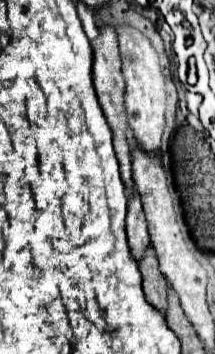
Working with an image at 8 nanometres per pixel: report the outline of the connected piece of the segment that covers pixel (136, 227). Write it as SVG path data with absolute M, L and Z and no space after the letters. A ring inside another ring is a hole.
M137 195L129 197L129 211L127 211L127 237L129 247L133 253L133 259L139 263L141 255L145 255L145 247L151 245L149 233L147 233L147 221L141 207L141 201Z

